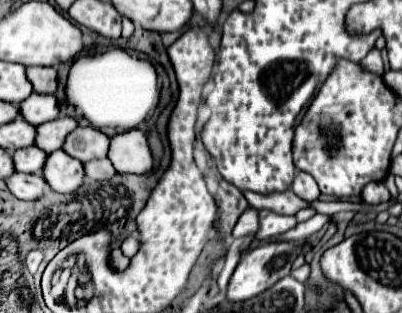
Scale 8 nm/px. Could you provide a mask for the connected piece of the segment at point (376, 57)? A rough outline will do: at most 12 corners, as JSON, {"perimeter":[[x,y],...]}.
{"perimeter":[[370,50],[360,62],[366,70],[382,74],[380,50]]}

